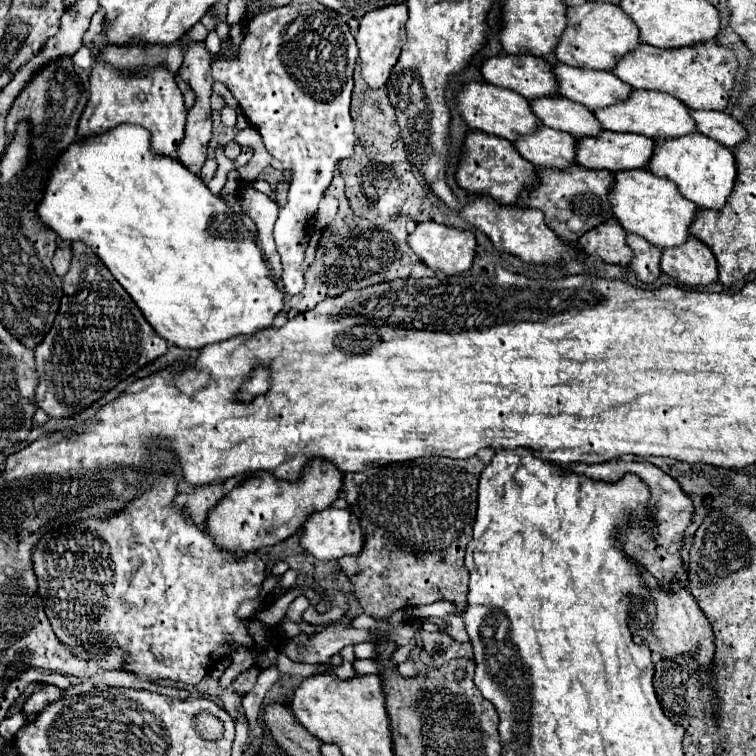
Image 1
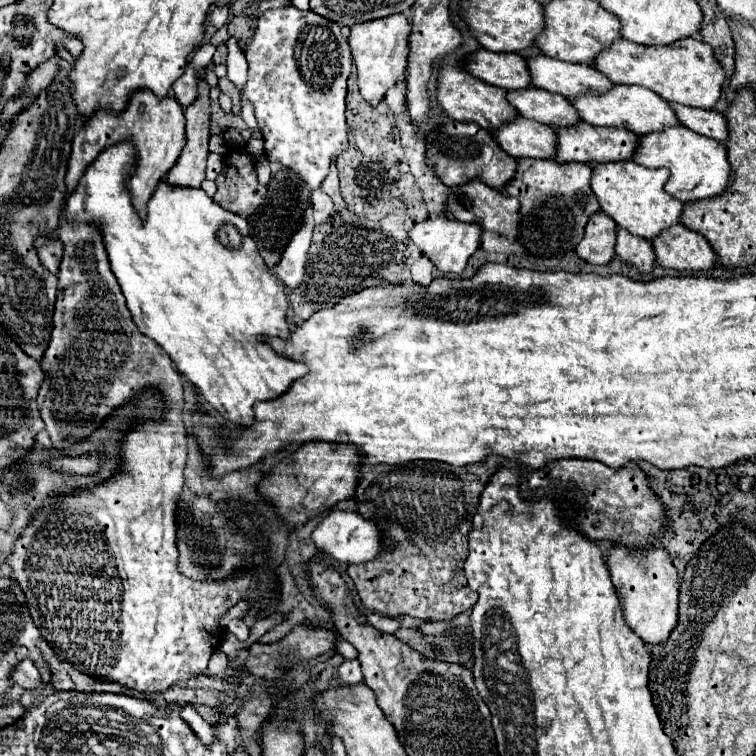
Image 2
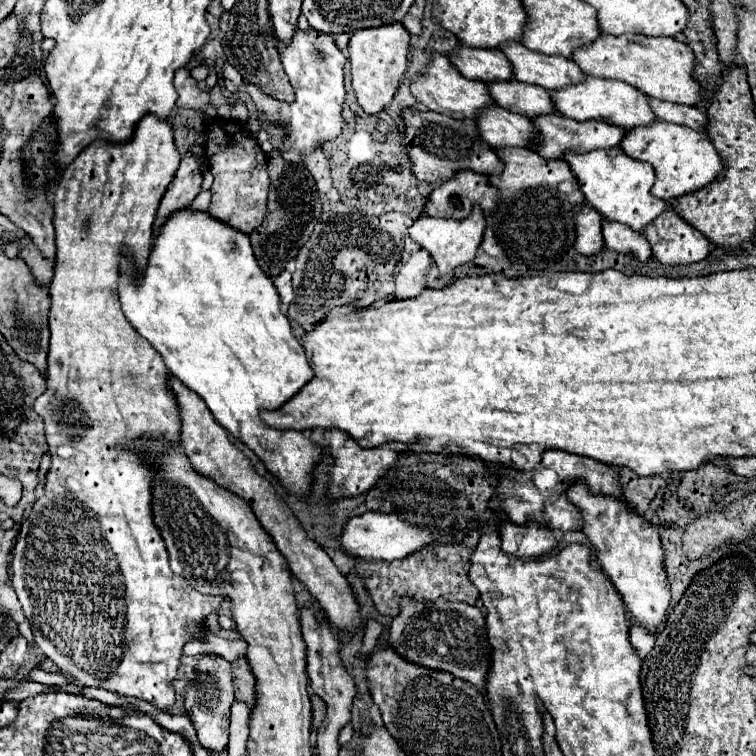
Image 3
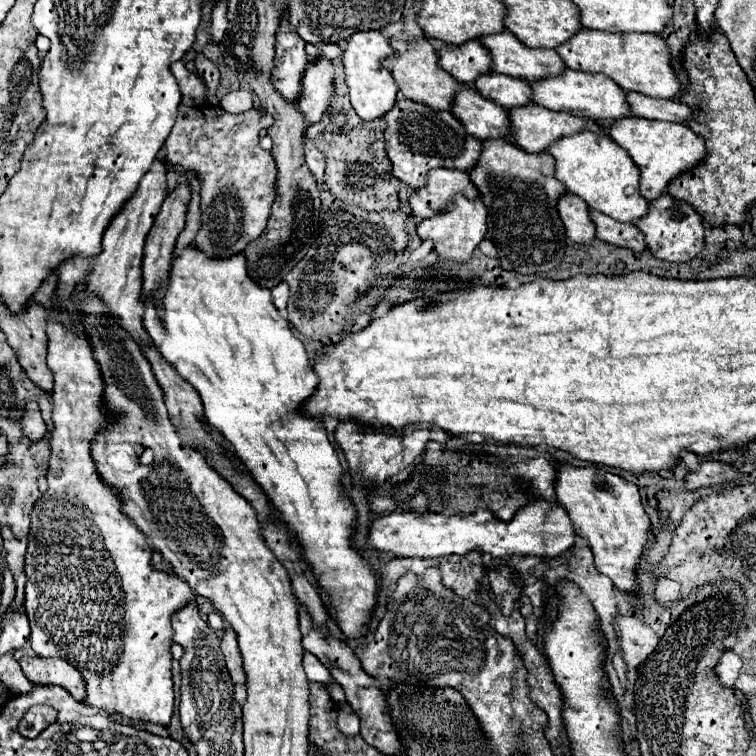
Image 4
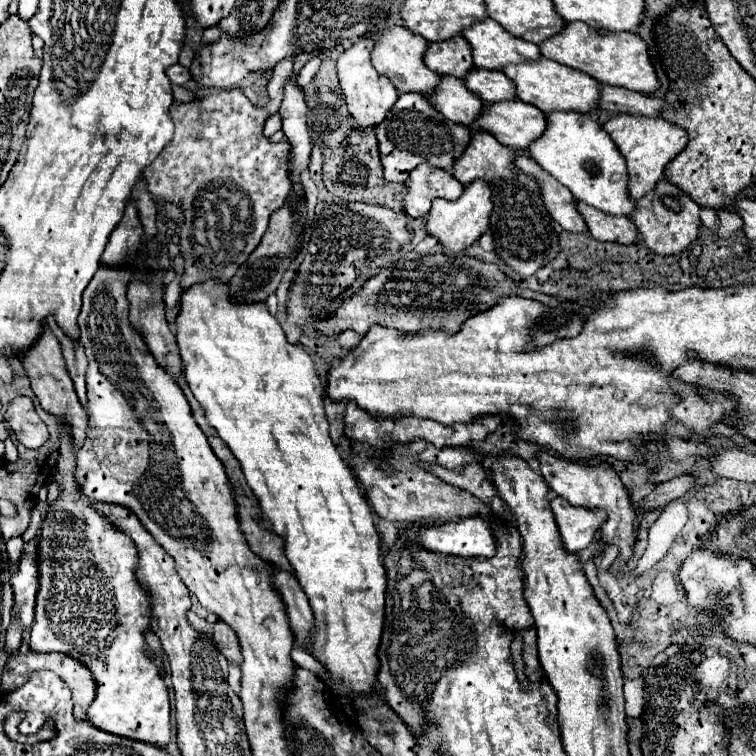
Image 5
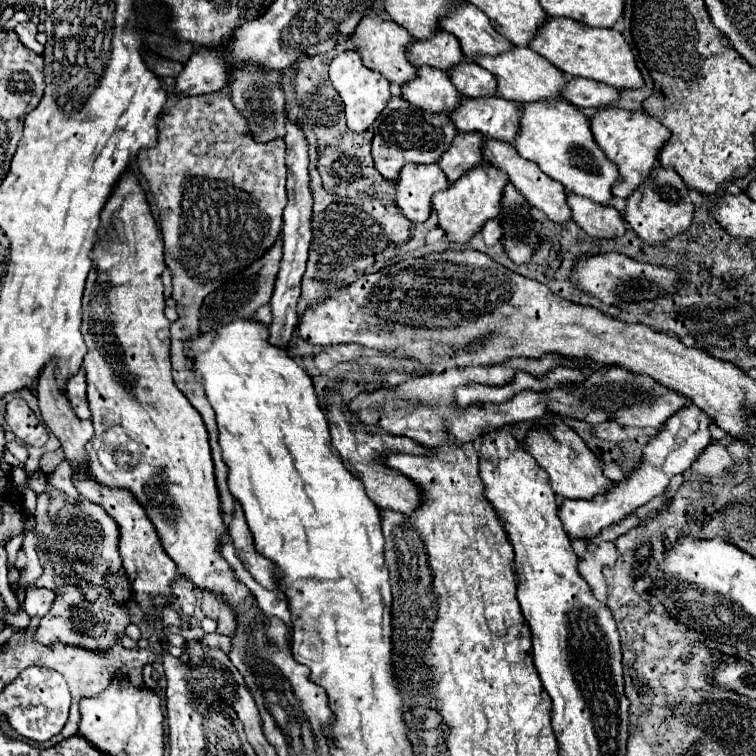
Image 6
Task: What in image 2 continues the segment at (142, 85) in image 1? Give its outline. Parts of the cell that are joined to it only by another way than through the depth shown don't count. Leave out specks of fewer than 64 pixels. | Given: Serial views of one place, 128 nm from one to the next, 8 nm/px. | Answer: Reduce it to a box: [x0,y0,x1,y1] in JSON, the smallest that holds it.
[68,88,184,216]

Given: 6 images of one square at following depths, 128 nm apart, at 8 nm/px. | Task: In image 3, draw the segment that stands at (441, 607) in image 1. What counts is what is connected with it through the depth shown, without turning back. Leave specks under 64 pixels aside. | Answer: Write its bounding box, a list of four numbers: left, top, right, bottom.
[362,620,383,653]

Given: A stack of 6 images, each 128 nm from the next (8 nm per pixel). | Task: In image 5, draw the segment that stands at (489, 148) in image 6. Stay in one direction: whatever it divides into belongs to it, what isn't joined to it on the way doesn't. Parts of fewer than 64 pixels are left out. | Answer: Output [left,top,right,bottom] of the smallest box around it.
[516,158,588,234]

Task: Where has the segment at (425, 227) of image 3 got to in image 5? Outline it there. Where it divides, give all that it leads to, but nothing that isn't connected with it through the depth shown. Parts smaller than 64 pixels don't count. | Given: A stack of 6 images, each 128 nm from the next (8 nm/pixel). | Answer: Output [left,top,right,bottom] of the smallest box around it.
[426,180,492,252]

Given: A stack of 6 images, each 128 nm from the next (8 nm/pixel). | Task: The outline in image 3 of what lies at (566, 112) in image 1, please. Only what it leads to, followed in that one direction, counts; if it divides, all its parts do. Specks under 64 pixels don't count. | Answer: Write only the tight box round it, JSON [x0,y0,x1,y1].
[488,80,558,118]

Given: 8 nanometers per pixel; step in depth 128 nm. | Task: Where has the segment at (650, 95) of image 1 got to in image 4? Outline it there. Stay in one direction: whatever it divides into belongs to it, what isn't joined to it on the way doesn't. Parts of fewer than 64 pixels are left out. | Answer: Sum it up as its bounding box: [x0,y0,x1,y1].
[530,70,630,120]

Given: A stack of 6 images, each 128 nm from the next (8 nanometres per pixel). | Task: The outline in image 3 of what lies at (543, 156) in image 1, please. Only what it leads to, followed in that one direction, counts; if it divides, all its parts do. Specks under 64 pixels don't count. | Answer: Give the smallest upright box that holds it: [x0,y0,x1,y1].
[478,106,536,148]

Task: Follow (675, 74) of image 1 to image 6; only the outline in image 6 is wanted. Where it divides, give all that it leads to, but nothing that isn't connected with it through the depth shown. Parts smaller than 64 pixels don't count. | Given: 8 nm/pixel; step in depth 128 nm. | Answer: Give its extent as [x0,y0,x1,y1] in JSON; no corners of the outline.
[530,18,644,88]

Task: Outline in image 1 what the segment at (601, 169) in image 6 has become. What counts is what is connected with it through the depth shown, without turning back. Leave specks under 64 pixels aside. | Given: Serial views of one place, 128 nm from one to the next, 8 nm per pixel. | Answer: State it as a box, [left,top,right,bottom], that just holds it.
[612,170,698,250]

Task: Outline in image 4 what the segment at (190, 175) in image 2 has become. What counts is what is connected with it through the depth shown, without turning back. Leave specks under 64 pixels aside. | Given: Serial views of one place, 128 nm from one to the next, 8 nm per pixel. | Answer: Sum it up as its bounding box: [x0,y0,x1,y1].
[142,184,192,296]

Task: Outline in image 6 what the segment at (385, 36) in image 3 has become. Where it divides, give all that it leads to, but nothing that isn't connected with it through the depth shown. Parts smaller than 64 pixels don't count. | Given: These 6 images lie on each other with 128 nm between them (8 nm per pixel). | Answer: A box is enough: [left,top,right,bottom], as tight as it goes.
[330,50,392,132]

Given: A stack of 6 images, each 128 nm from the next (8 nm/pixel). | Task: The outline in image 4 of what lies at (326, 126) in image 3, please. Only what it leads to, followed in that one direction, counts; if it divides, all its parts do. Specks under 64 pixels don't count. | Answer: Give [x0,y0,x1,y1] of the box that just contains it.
[298,58,334,122]

